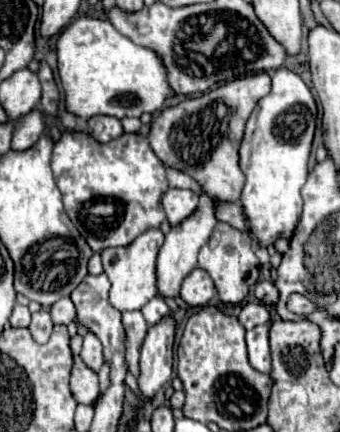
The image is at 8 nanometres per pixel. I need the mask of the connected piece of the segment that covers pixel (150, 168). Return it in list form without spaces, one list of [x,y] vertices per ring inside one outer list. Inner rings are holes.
[[[64,131],[62,137],[54,143],[52,151],[52,171],[58,189],[62,191],[62,203],[66,215],[78,229],[78,233],[86,239],[92,251],[104,251],[108,247],[126,247],[146,229],[158,229],[166,219],[162,209],[162,195],[168,191],[166,169],[162,161],[154,155],[148,139],[140,133],[124,133],[122,137],[100,143],[94,141],[88,133],[82,131]]]

